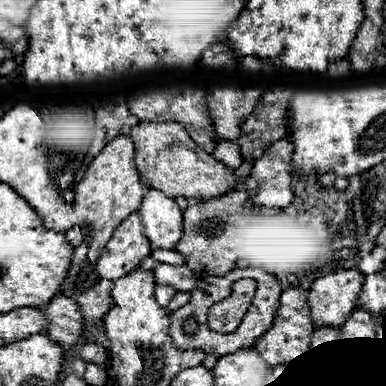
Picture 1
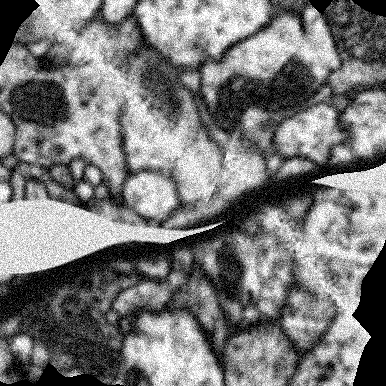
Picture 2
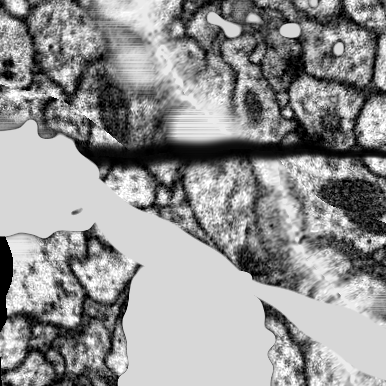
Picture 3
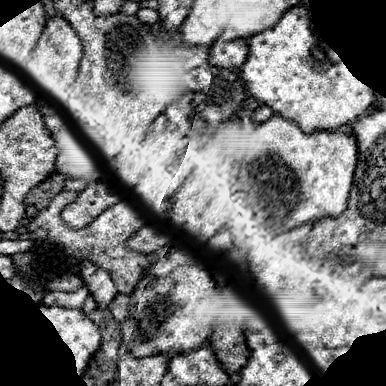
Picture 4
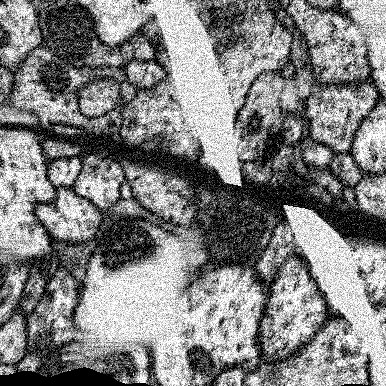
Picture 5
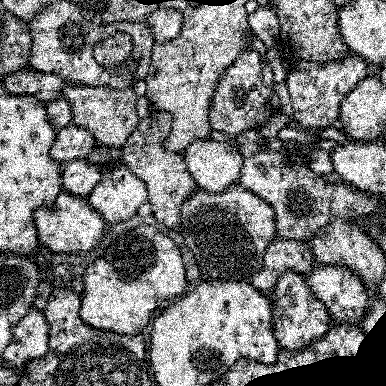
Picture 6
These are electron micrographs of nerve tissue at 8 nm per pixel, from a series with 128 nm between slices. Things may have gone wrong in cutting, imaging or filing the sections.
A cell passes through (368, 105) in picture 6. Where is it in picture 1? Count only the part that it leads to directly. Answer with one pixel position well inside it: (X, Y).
(238, 377)

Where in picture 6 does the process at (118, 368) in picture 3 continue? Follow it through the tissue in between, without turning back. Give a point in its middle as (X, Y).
(122, 291)

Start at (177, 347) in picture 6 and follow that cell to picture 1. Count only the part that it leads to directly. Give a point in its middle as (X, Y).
(22, 267)

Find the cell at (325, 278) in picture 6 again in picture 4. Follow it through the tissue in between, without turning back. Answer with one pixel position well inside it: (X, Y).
(217, 1)

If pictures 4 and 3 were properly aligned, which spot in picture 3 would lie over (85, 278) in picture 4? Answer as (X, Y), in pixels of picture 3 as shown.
(176, 22)

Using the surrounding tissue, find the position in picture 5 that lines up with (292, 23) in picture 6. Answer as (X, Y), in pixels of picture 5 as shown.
(311, 31)

